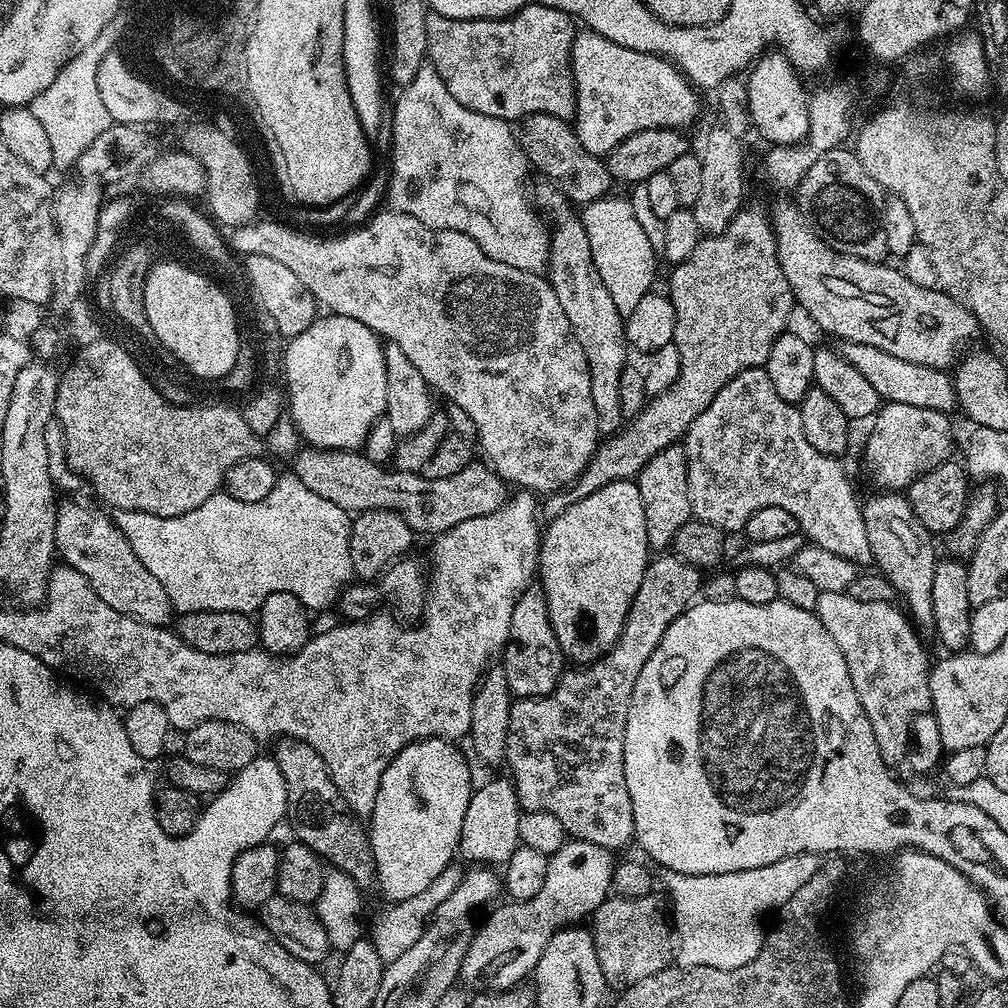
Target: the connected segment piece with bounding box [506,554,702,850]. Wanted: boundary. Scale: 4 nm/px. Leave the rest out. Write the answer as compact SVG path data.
M675 554L657 555L649 563L648 569L640 573L638 594L634 594L632 605L628 611L628 617L622 626L622 634L614 647L609 652L605 652L599 660L595 660L593 664L576 666L571 670L565 671L564 675L560 677L558 686L550 694L540 696L537 700L513 699L512 709L510 710L510 726L508 727L508 737L506 738L506 750L508 751L506 764L507 767L512 767L510 779L515 784L517 801L524 812L549 812L550 814L554 814L554 818L558 818L558 822L562 822L565 833L571 839L581 841L584 844L593 844L594 846L619 850L619 848L626 847L628 843L630 845L633 843L636 835L636 831L634 830L634 806L630 802L630 790L626 786L624 747L626 746L626 718L630 714L630 698L634 694L634 682L638 682L638 674L642 674L642 666L646 666L650 654L654 654L654 650L662 642L665 630L690 607L693 601L701 595L701 592L701 569L695 568L693 564L687 564L685 560L681 560Z

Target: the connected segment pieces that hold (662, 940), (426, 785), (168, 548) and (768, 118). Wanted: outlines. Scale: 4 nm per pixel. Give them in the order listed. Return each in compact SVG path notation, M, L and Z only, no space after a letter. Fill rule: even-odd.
M609 895L590 917L590 931L605 985L623 990L670 967L674 960L674 925L665 897Z
M415 740L394 757L390 766L386 766L386 774L382 774L378 798L370 817L368 841L372 861L376 864L376 884L388 902L411 898L414 894L421 893L442 870L453 863L452 855L457 855L462 820L474 789L471 786L470 760L456 747L451 740Z
M295 474L277 475L274 490L262 502L238 502L221 490L206 498L202 506L181 516L155 516L146 512L120 512L115 517L117 526L130 542L134 554L162 582L172 599L177 613L202 610L234 610L259 613L262 602L275 592L294 594L305 608L328 608L337 603L338 597L353 579L350 566L349 513L334 506L330 498L321 498L314 490L306 490Z
M779 50L765 52L747 73L748 119L751 127L760 131L761 138L769 140L769 145L798 144L810 131L810 92L800 80L801 73Z

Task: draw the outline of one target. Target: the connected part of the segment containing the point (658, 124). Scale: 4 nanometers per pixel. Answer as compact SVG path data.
M591 30L576 33L572 77L576 83L576 137L590 154L601 158L630 134L638 134L638 130L687 129L700 112L697 89L672 61L652 52L618 46L618 42L610 42L610 38L602 38L602 34Z

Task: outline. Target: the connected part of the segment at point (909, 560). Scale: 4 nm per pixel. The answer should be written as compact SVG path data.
M884 490L876 495L880 496L872 496L868 501L865 499L862 504L866 538L870 538L872 551L871 563L877 564L875 567L879 575L894 586L899 603L918 625L919 631L931 633L934 622L934 570L938 559L936 544L932 541L935 540L933 533L918 522L918 514L914 514L907 495L896 490Z

